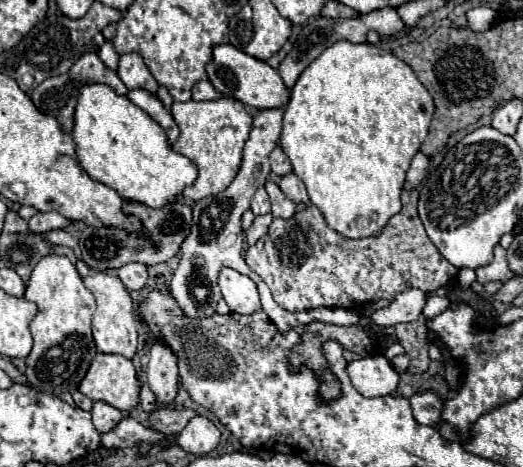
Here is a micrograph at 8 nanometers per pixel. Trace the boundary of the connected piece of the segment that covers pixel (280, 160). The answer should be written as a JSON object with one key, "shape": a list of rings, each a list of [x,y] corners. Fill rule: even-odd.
{"shape":[[[277,146],[273,152],[271,152],[271,170],[277,174],[277,176],[285,176],[291,172],[291,162],[289,158],[285,156],[285,152]]]}

